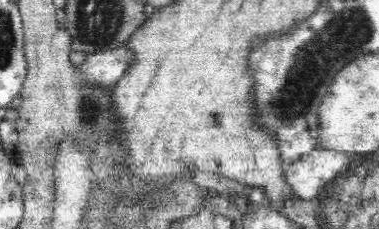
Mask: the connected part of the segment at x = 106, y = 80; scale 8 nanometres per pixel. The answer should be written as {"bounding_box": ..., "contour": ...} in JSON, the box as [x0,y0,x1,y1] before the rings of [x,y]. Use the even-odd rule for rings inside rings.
{"bounding_box":[77,45,133,87],"contour":[[[120,45],[118,49],[106,49],[106,51],[98,51],[96,55],[88,55],[86,61],[77,68],[86,83],[110,87],[130,67],[130,61],[133,61],[132,55],[127,45]]]}

